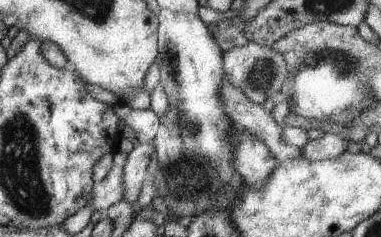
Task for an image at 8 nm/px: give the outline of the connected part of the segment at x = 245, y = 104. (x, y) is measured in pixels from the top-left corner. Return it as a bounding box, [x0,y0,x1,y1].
[220,78,302,163]

